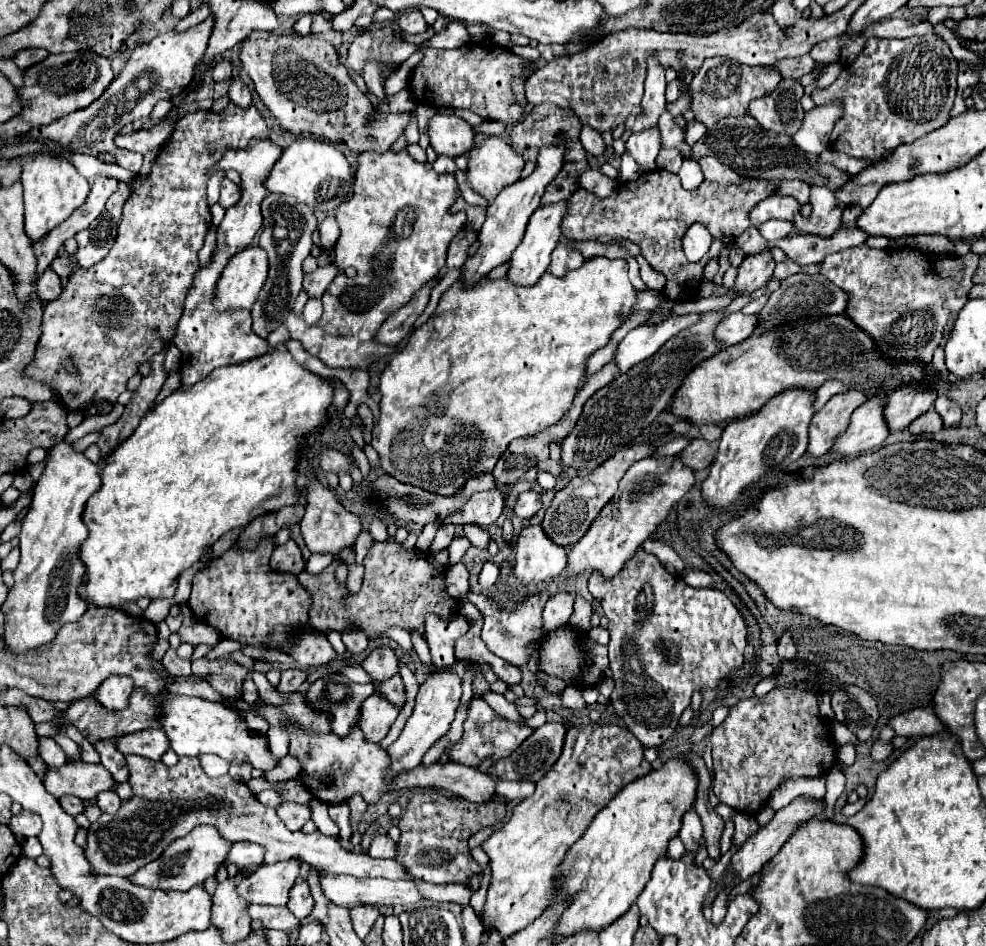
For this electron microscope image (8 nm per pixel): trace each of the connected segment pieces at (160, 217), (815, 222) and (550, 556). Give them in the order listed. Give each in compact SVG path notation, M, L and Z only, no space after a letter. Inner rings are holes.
M229 104L223 114L213 114L211 110L185 114L177 122L173 136L161 146L151 172L135 178L135 192L127 200L127 206L123 206L123 222L119 224L119 234L109 254L89 270L75 270L65 282L63 294L45 306L41 338L25 374L31 380L51 386L57 402L65 410L83 412L89 404L117 404L119 394L127 390L127 382L139 372L139 366L151 362L155 354L161 354L167 344L171 344L183 314L183 302L193 286L195 272L199 270L197 252L211 226L211 212L205 196L205 172L219 162L227 148L245 148L251 138L269 138L269 128L255 106L243 110ZM67 360L77 368L75 374L65 368Z
M809 186L811 188L811 216L805 218L801 212L795 214L793 224L799 232L815 236L833 236L841 226L841 210L835 210L835 196L827 186Z
M527 524L511 542L511 548L515 552L513 574L525 586L557 578L567 564L565 548L547 540L541 526Z

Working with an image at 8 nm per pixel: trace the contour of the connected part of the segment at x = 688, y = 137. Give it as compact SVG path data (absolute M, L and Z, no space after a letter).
M695 120L689 121L685 128L685 140L689 146L693 146L693 144L707 132L707 130L703 130L703 128L699 126L699 122L695 122Z

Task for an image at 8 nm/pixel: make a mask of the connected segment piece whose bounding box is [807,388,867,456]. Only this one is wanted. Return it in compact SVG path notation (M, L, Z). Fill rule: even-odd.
M847 390L841 394L835 394L819 412L813 414L813 420L809 424L809 456L823 456L837 434L841 434L847 428L851 412L861 406L867 400L867 396L861 390Z

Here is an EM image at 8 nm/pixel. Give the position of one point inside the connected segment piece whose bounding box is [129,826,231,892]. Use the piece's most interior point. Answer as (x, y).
(189, 861)

